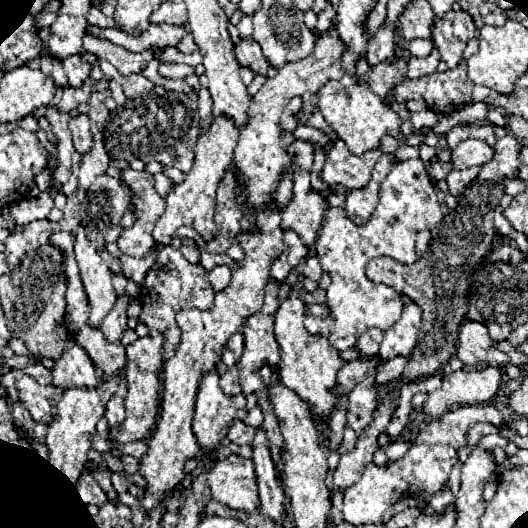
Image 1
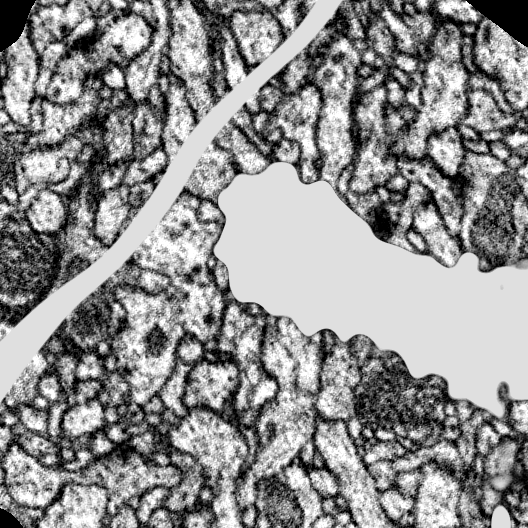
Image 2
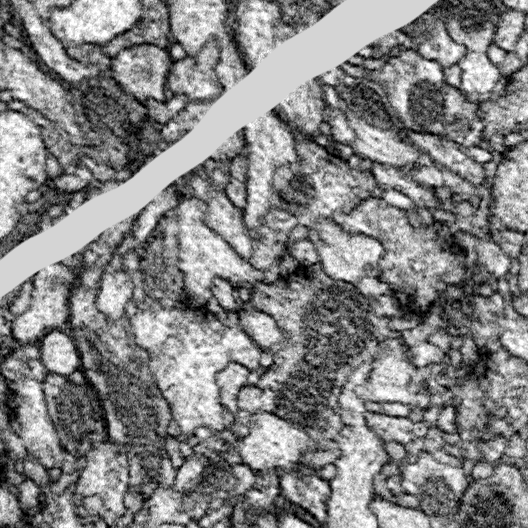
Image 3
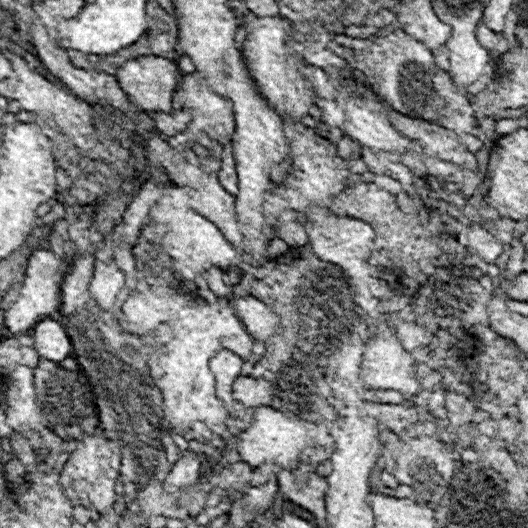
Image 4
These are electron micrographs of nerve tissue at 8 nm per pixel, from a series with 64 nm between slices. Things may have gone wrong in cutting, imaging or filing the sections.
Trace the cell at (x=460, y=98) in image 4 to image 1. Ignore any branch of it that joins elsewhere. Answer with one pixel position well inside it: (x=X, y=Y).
(x=30, y=236)

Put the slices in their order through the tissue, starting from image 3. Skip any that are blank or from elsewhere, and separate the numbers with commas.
3, 4, 1, 2

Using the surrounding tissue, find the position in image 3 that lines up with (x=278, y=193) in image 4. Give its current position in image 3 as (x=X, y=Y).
(x=289, y=210)

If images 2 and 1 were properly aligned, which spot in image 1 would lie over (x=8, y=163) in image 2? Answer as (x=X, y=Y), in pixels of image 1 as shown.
(x=502, y=397)

